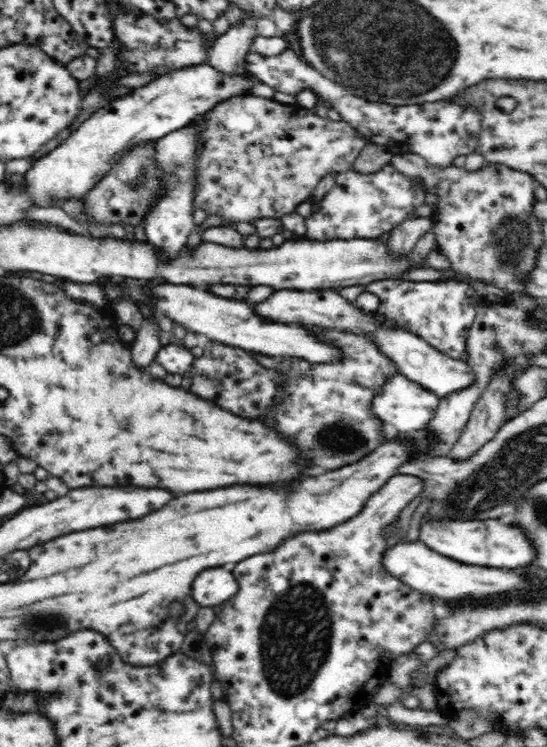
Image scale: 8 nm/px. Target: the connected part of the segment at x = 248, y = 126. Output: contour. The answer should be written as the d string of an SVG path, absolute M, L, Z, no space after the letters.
M236 95L214 105L204 116L197 124L203 146L194 164L194 210L201 208L206 216L218 214L227 221L220 226L237 222L252 224L257 218L280 219L284 214L294 212L301 202L312 199L318 182L326 175L352 170L360 152L370 144L364 135L343 119L334 122L297 103L283 104L274 98Z

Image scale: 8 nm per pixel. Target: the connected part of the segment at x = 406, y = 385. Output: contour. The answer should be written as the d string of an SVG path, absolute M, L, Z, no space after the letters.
M396 373L394 377L389 378L377 393L378 396L370 403L372 412L390 430L403 434L412 434L427 428L428 421L434 418L434 413L441 400L431 390L408 380L406 376L400 373Z

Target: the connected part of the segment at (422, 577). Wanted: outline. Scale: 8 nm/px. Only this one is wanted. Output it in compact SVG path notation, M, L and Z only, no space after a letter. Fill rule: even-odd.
M420 540L397 543L387 548L381 559L383 569L400 579L404 585L447 603L456 603L456 600L484 600L494 594L508 592L530 592L530 584L520 574L502 572L486 566L464 565L453 558L438 554Z

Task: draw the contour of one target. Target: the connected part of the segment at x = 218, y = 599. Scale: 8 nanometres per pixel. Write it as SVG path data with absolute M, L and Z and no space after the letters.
M214 567L197 574L191 596L200 607L214 607L230 601L238 589L237 580L230 571Z

